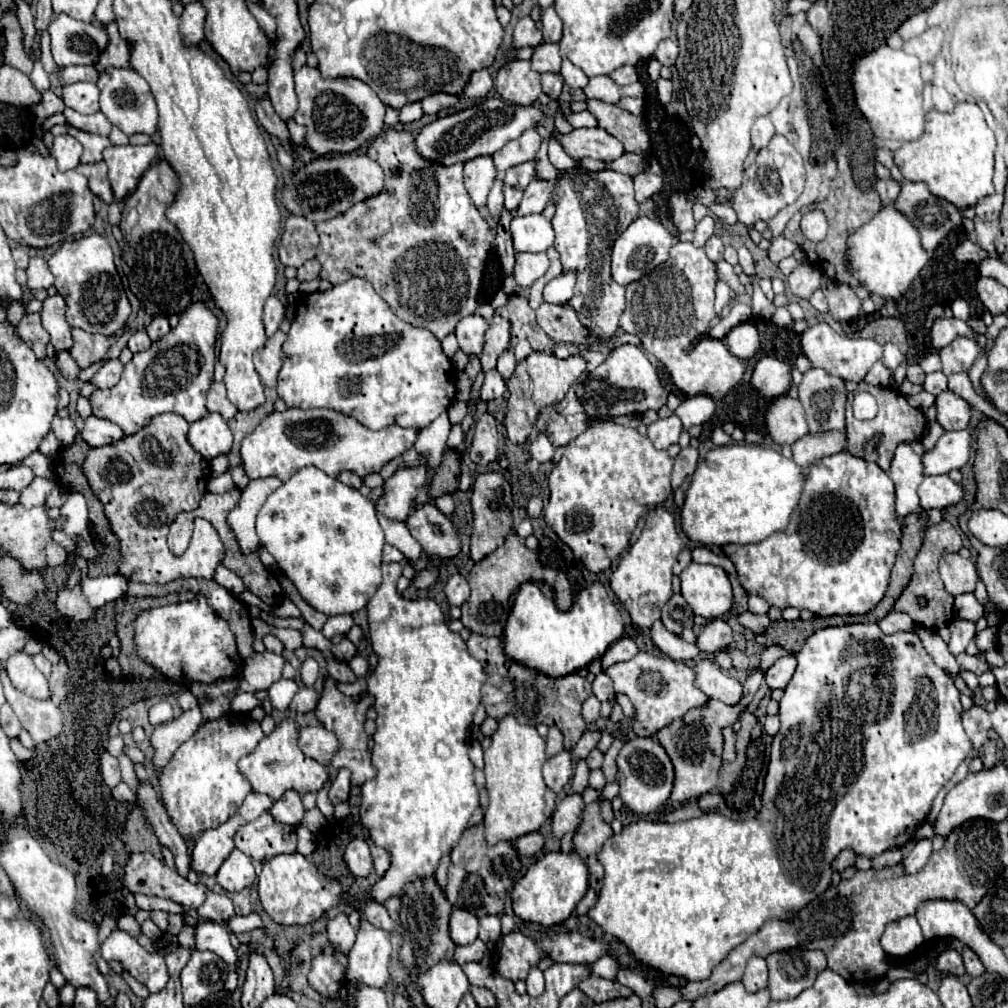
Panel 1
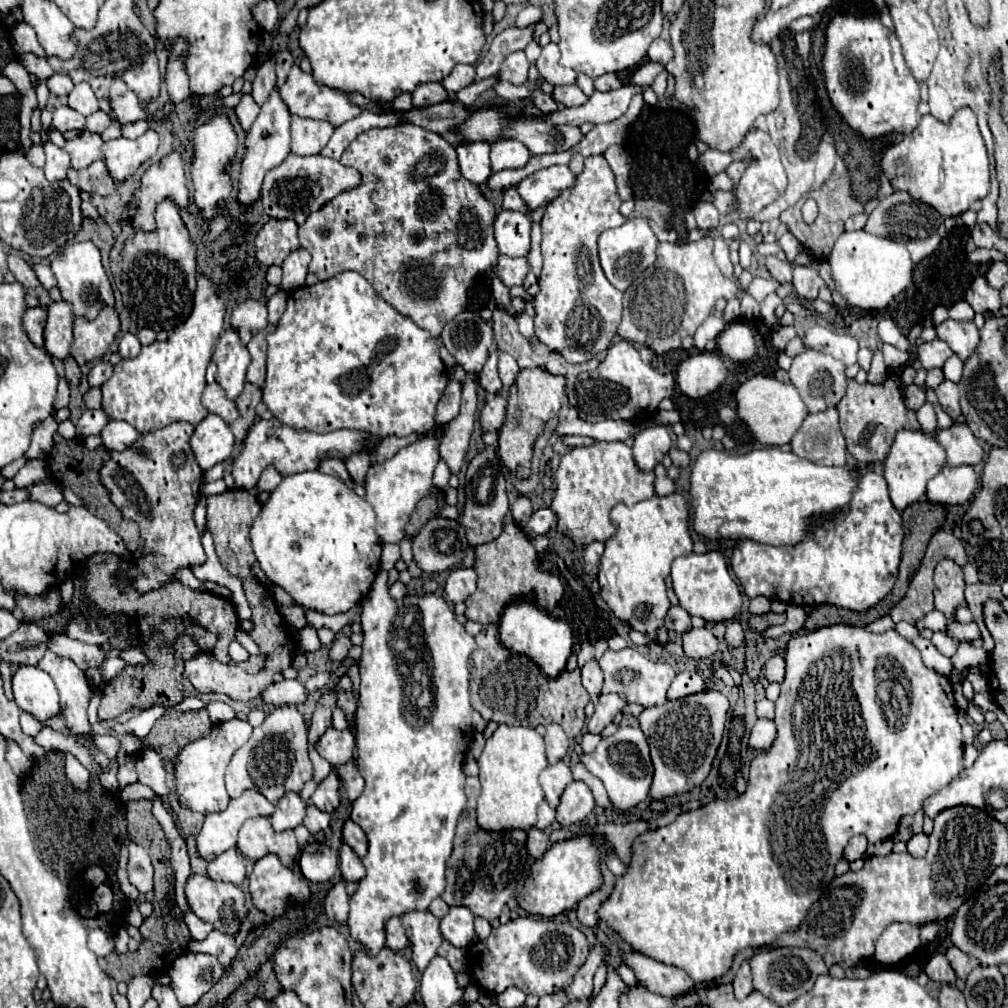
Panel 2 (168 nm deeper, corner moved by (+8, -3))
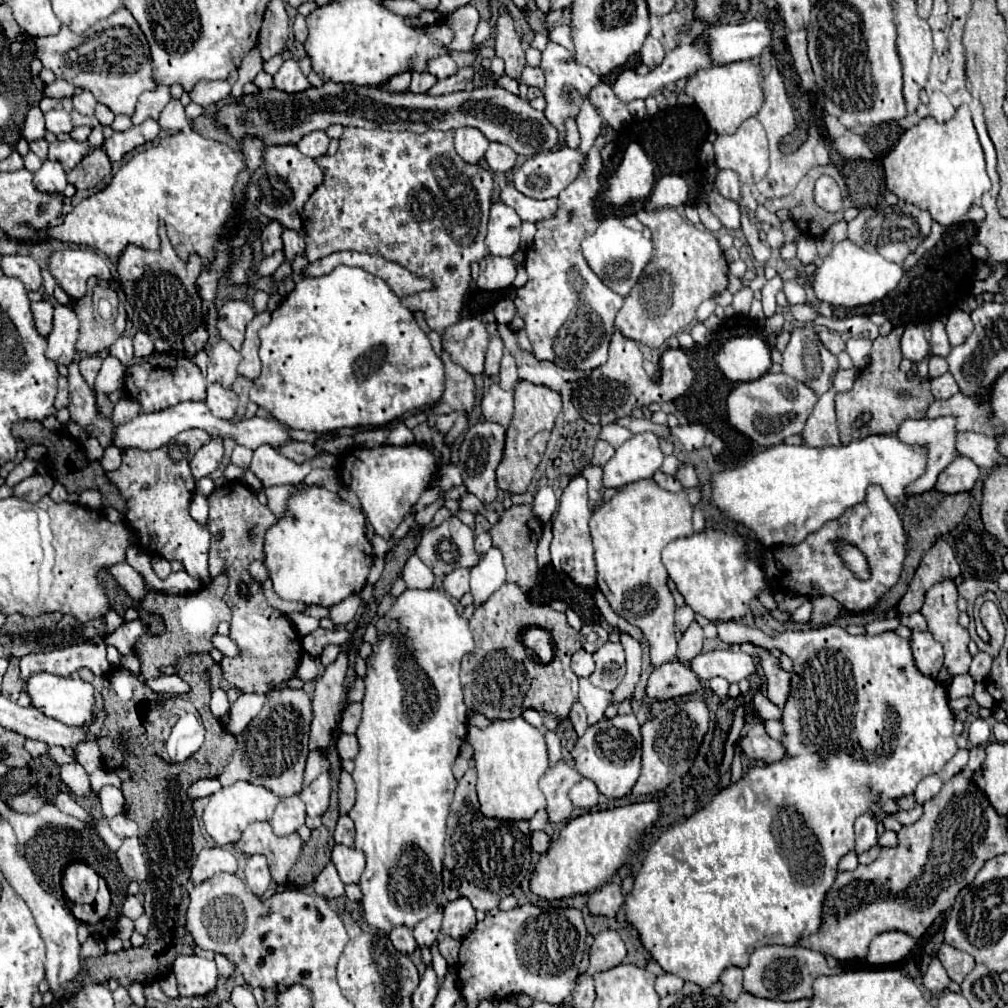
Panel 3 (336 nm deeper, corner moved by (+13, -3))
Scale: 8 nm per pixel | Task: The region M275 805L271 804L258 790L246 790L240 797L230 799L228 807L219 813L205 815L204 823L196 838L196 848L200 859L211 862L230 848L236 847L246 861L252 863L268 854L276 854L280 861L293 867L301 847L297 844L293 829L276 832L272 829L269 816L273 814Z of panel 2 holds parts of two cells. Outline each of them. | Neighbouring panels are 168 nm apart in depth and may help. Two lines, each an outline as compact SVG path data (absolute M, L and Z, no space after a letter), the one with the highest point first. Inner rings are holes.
M246 790L240 797L230 799L228 807L219 813L205 815L204 823L196 838L196 848L200 859L211 862L220 854L230 848L236 847L237 834L244 821L255 816L267 816L273 814L275 805L271 804L258 790Z
M255 816L244 821L237 834L236 848L250 863L268 854L276 854L285 866L291 868L302 849L293 829L276 832L267 816Z

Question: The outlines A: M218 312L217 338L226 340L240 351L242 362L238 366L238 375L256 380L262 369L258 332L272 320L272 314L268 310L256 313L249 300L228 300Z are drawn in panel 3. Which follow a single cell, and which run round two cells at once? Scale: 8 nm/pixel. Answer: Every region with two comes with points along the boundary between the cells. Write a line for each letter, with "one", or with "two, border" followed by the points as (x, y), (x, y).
A: two, border (255, 312), (245, 326), (245, 335), (240, 350)

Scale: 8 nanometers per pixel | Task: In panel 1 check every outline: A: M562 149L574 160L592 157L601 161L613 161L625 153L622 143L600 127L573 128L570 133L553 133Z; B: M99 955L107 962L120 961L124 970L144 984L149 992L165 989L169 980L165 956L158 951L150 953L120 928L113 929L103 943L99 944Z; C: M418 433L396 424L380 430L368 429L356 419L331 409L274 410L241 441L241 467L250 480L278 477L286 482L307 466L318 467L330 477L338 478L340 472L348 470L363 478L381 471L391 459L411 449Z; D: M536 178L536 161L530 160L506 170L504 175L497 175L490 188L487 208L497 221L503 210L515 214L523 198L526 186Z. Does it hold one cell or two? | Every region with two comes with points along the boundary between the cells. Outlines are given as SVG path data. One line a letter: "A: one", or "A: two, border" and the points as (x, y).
A: one
B: one
C: one
D: two, border (503, 175), (503, 206), (505, 209)

